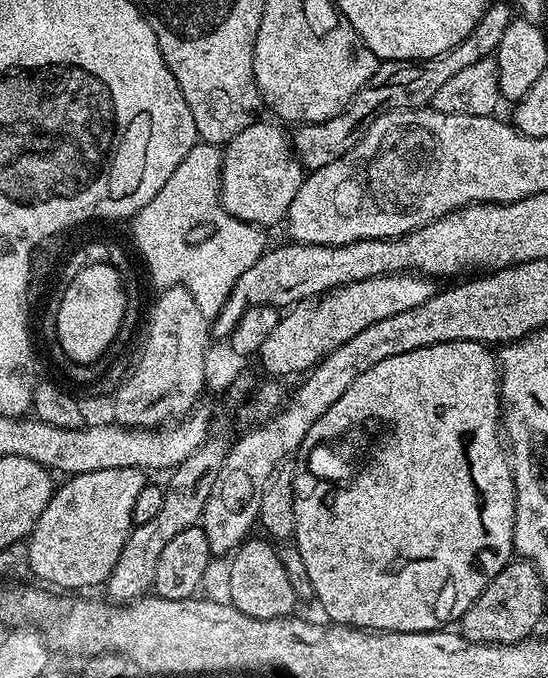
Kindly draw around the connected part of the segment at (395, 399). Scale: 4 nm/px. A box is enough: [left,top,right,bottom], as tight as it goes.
[293,340,516,632]

